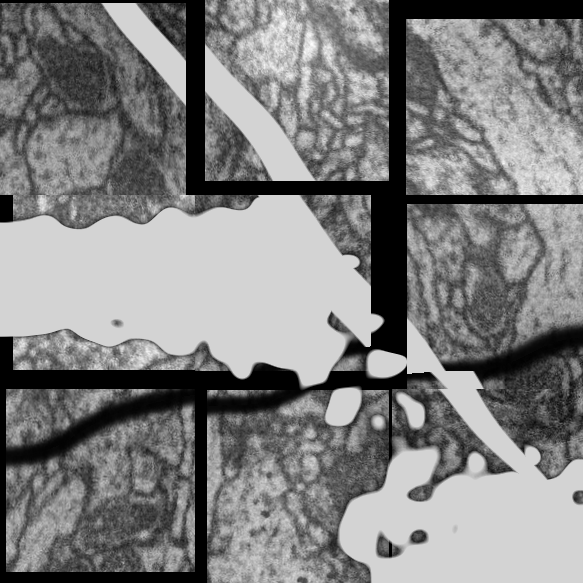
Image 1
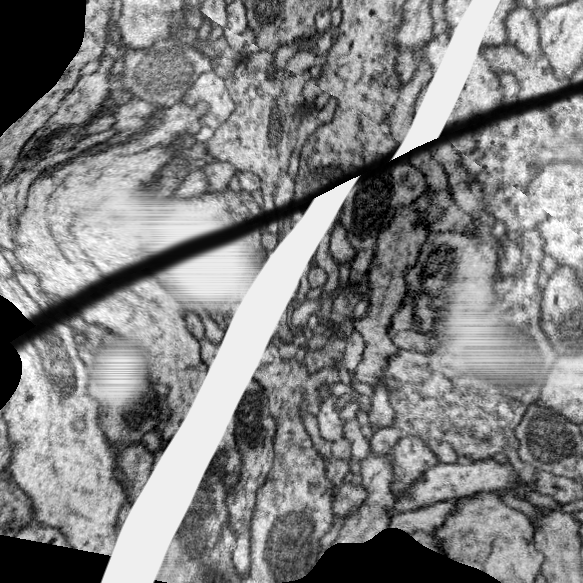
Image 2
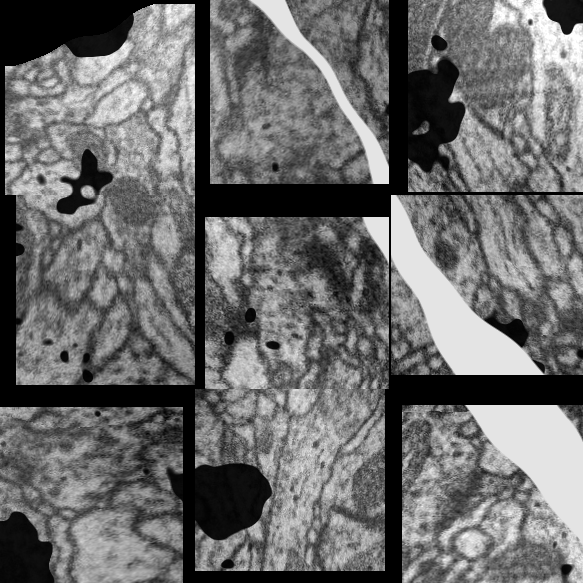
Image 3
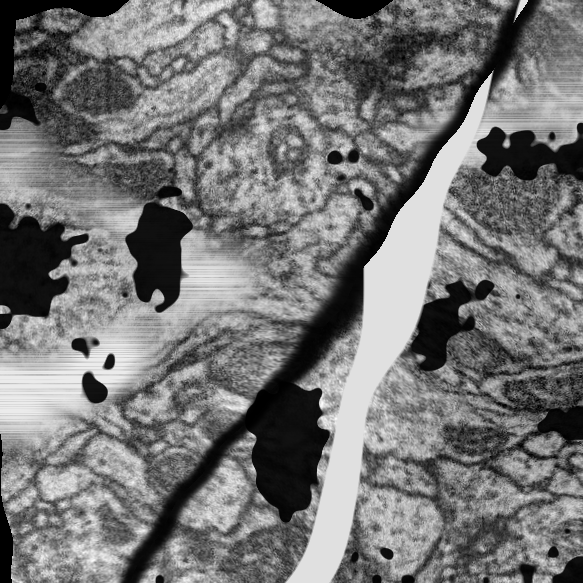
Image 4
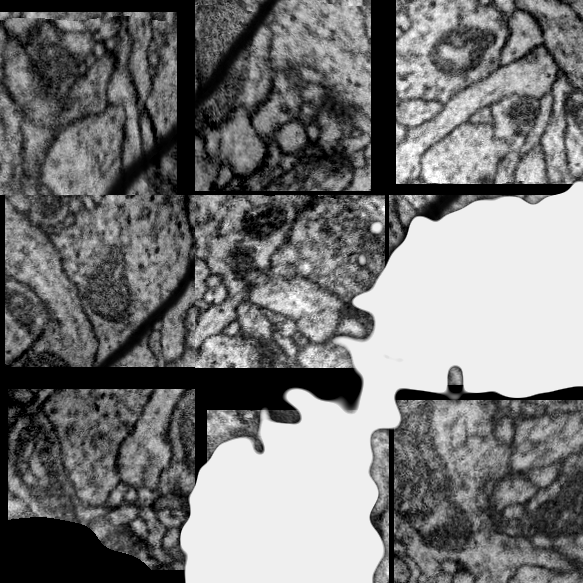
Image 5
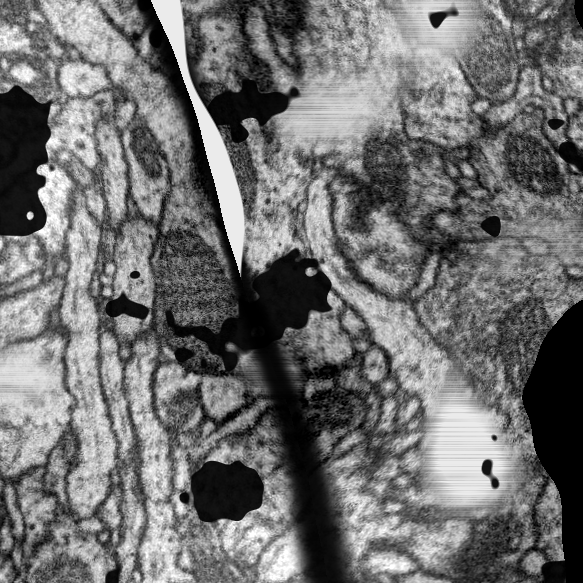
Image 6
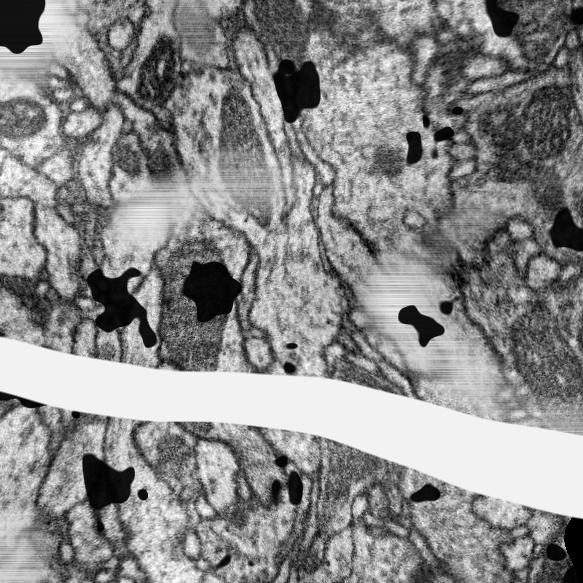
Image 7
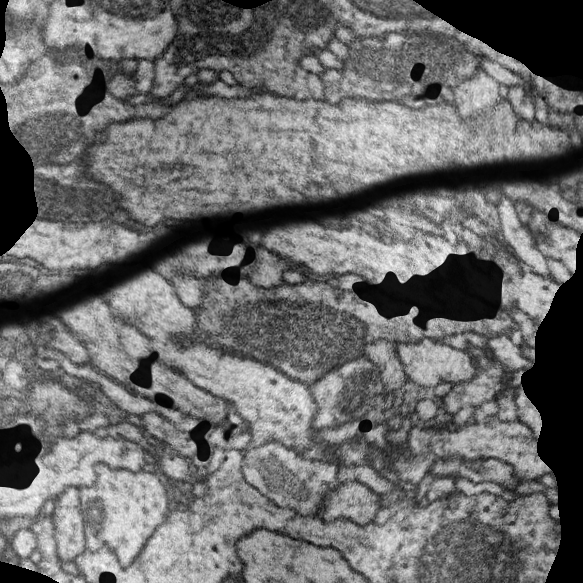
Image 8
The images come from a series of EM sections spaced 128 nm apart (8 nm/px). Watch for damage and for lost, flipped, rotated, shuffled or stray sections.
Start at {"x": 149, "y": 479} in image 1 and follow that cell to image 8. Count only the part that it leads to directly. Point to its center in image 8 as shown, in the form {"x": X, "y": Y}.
{"x": 349, "y": 499}

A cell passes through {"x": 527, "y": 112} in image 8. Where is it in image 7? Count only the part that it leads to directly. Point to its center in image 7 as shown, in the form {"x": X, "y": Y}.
{"x": 517, "y": 556}

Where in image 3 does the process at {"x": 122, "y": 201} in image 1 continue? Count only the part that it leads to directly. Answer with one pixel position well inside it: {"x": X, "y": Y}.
{"x": 79, "y": 257}

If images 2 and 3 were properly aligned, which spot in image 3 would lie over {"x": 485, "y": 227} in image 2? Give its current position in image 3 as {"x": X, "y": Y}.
{"x": 168, "y": 324}

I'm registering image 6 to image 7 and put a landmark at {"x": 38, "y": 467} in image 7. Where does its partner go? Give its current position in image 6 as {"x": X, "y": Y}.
{"x": 53, "y": 409}

